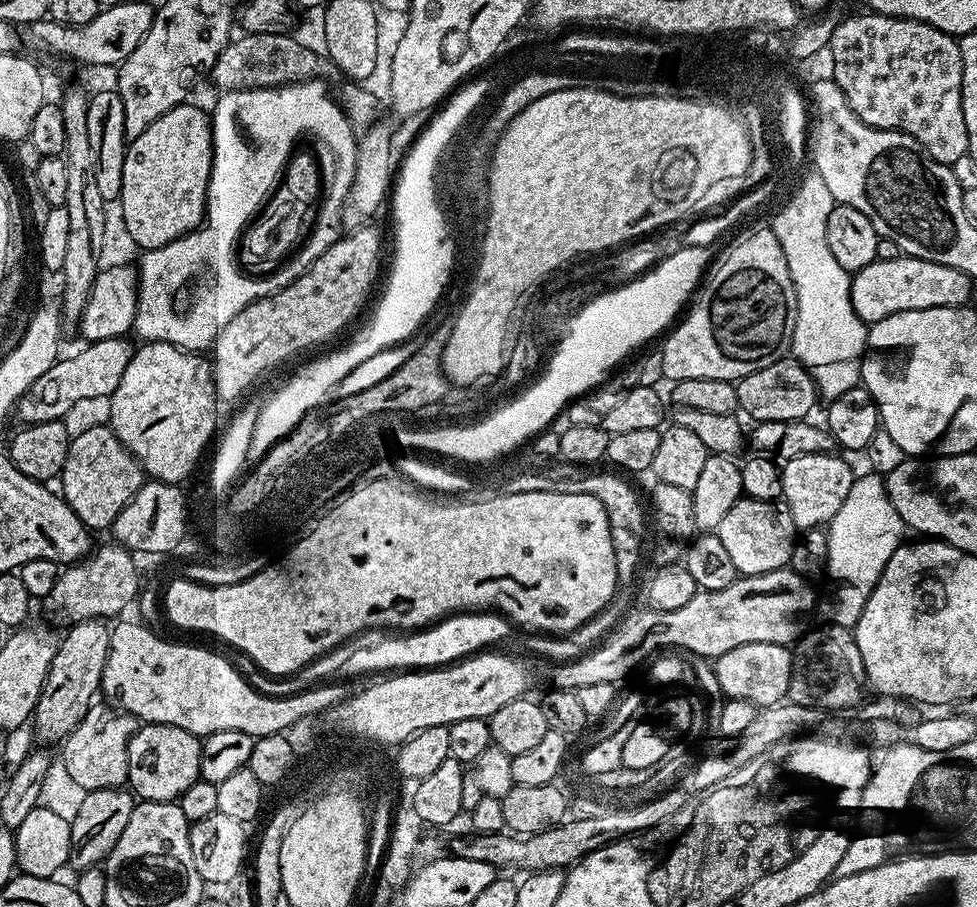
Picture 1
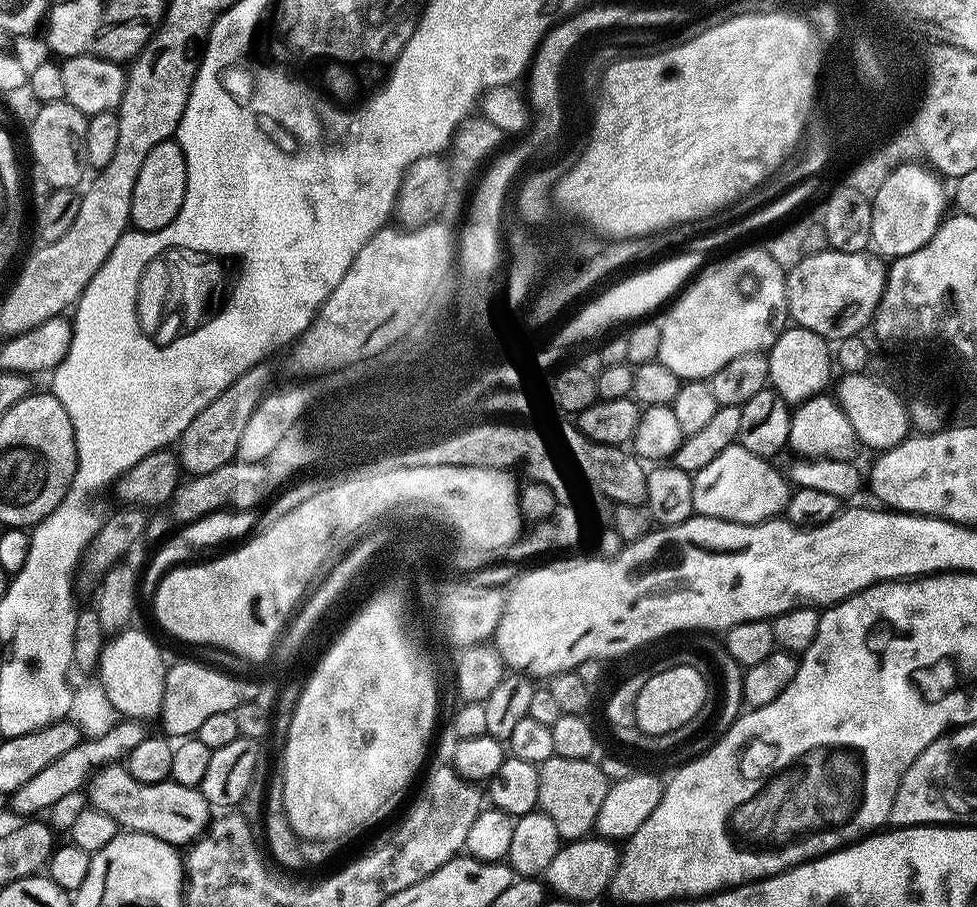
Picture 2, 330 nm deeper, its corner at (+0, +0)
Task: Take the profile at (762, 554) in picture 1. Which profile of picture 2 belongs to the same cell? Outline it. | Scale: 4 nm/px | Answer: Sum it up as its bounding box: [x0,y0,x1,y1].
[692,442,790,524]

